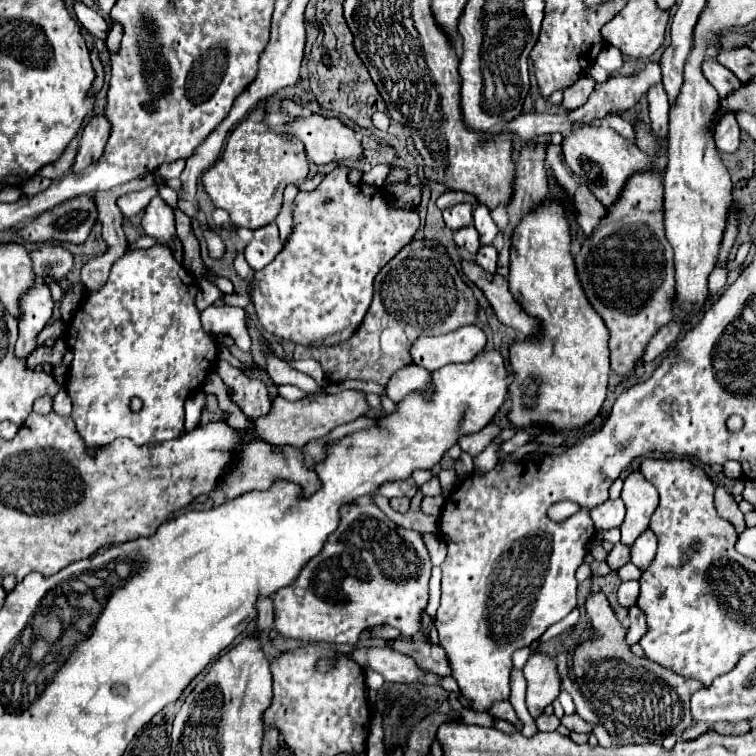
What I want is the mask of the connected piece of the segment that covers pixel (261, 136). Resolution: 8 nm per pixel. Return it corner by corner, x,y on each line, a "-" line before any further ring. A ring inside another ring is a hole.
264,108
252,110
230,134
222,156
204,172
202,184
216,208
230,214
234,226
262,228
278,216
282,192
288,184
302,184
308,176
308,158
298,138
284,136
264,122

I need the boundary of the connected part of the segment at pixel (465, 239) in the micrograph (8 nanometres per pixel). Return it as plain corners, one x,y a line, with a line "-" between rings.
466,226
466,228
460,228
454,232
454,242
456,246
468,250
470,254
476,254
478,248
480,248
480,240
478,240
478,232
474,226

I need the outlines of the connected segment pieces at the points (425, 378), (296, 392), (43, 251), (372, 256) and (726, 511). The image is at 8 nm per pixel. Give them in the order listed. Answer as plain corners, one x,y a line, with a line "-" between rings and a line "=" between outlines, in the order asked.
410,364
410,366
400,368
398,372
394,372
384,390
386,390
386,396
388,396
392,402
398,402
398,400
402,400
408,392
420,390
420,388
428,386
428,382
430,382
430,372
424,370
424,368
416,368
416,366
=
282,385
282,386
277,386
277,389
279,394
289,401
296,401
305,397
304,392
302,392
296,386
=
44,244
32,252
32,262
38,278
52,278
62,282
72,268
72,254
60,244
=
336,168
324,176
322,184
312,192
298,192
294,200
294,232
284,244
282,252
266,268
254,274
252,300
256,314
266,332
278,340
308,346
332,346
346,340
366,316
374,292
376,274
412,242
420,226
414,208
394,208
376,186
354,186
348,182
348,168
=
716,488
716,510
718,514
728,520
738,532
746,528
746,522
744,522
744,514
738,510
738,504
734,502
734,498
730,496
728,490
724,488

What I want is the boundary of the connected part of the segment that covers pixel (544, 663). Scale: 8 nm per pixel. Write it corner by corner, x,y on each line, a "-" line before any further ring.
532,654
522,668
528,680
526,692
526,708
532,718
538,718
542,710
552,704
560,694
560,678
556,670
556,662
546,654

